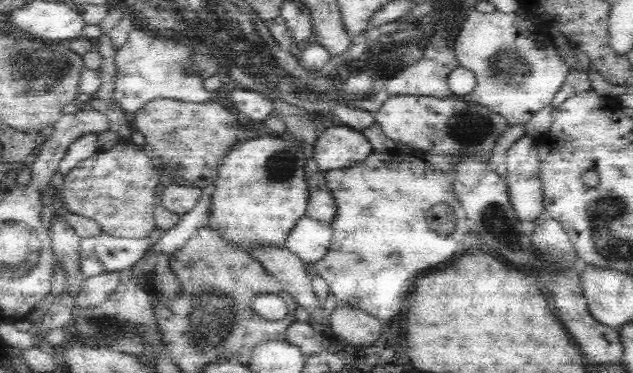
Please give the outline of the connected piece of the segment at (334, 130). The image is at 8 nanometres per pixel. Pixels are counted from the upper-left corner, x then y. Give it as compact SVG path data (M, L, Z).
M333 124L315 141L314 160L319 164L319 171L325 174L354 166L373 152L375 150L363 133Z

